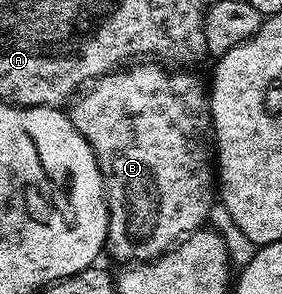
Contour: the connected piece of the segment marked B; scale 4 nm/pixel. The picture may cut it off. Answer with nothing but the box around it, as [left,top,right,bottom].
[70,62,217,266]

